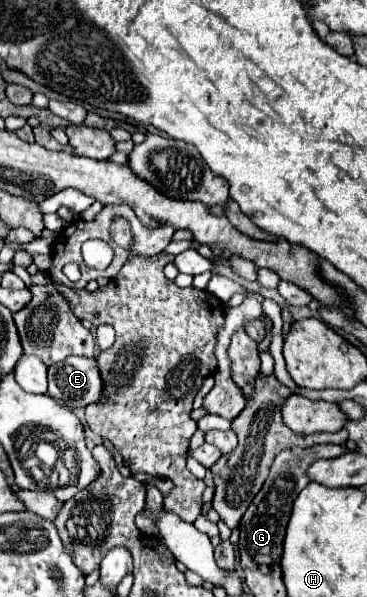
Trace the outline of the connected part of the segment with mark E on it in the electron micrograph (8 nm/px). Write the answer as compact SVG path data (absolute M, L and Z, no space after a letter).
M69 356L49 368L49 392L67 408L85 408L103 398L103 380L95 358Z

